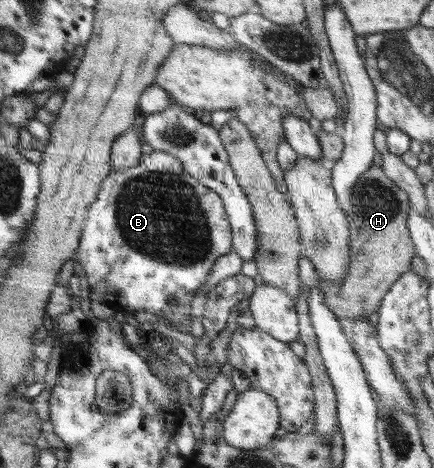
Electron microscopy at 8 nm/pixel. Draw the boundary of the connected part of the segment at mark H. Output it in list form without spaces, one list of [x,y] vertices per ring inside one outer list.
[[[375,164],[361,177],[355,189],[353,201],[356,216],[350,220],[352,263],[349,275],[340,286],[320,282],[326,305],[337,315],[338,321],[348,317],[353,319],[352,323],[362,314],[369,317],[381,307],[389,289],[403,274],[411,271],[410,263],[417,252],[408,228],[411,205],[409,195]]]

